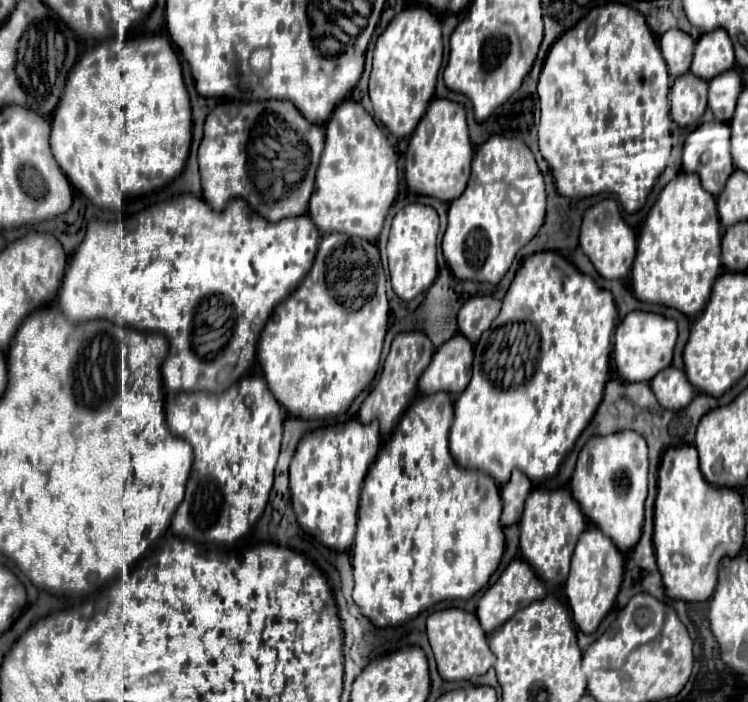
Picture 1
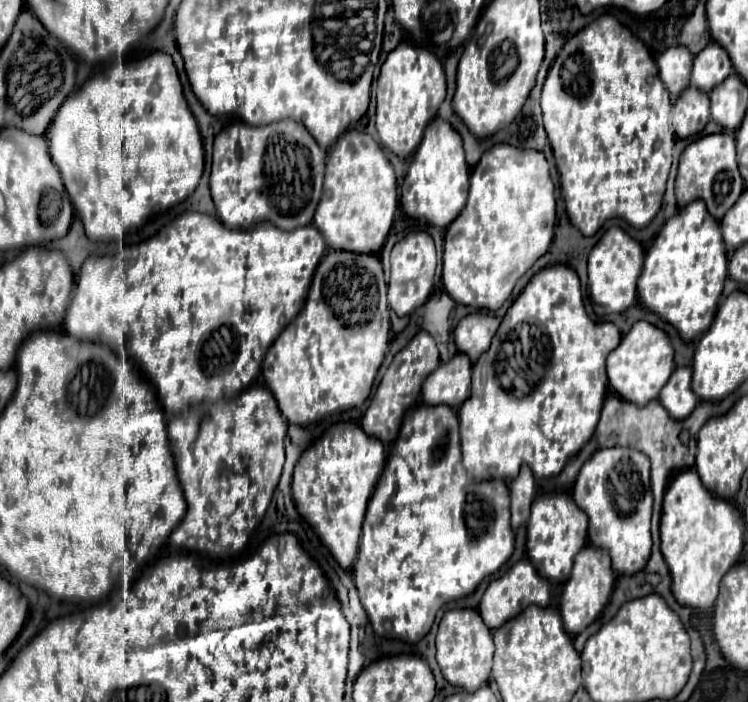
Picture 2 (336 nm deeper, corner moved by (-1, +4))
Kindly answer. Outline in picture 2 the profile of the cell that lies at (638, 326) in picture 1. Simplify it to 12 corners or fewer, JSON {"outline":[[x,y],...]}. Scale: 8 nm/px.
{"outline":[[637,321],[607,357],[611,387],[659,397],[675,363],[669,335]]}

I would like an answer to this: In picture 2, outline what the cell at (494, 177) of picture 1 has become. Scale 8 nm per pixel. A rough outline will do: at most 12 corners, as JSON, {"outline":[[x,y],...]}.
{"outline":[[497,143],[445,231],[443,285],[499,309],[549,249],[555,187]]}

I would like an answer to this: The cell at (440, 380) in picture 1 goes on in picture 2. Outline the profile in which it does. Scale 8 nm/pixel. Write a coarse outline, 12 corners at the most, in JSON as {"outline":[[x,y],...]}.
{"outline":[[457,353],[425,379],[427,405],[469,397],[471,361]]}

